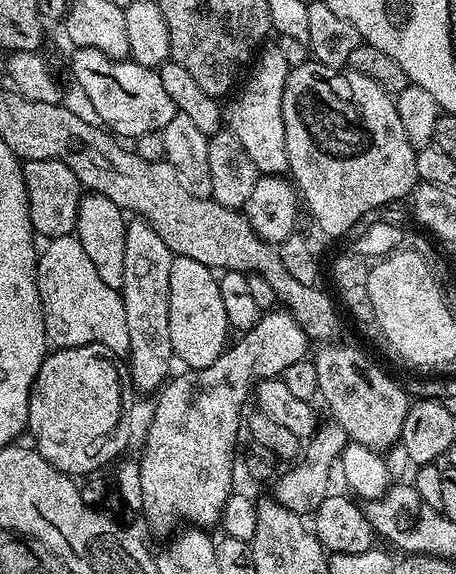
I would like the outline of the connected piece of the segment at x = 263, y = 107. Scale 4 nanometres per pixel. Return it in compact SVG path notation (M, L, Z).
M277 47L263 48L257 54L250 78L237 90L238 98L224 109L225 128L232 130L244 143L244 151L248 151L252 163L256 163L259 174L282 175L289 170L288 147L284 143L284 115L282 100L284 99L284 83L288 79L292 66Z

